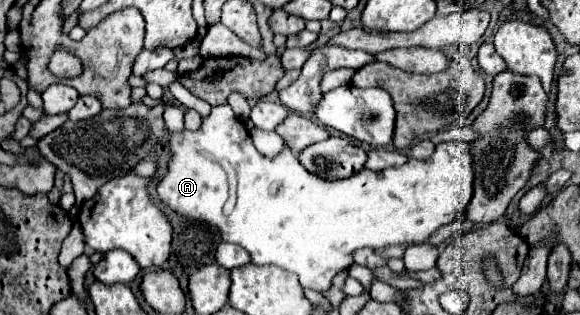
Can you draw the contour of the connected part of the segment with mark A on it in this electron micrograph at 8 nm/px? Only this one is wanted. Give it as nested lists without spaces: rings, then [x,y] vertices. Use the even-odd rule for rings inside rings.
[[[218,106],[204,118],[198,132],[184,130],[182,134],[170,134],[172,158],[168,174],[158,184],[158,196],[174,212],[216,226],[222,240],[246,248],[254,264],[274,264],[290,270],[298,274],[304,288],[326,292],[332,286],[332,278],[352,264],[354,250],[364,246],[424,244],[432,232],[452,222],[458,212],[464,212],[474,192],[474,158],[470,150],[472,142],[442,142],[428,160],[408,160],[404,166],[386,168],[384,172],[364,168],[358,176],[328,182],[306,172],[290,148],[284,148],[274,158],[260,154],[232,108]]]

